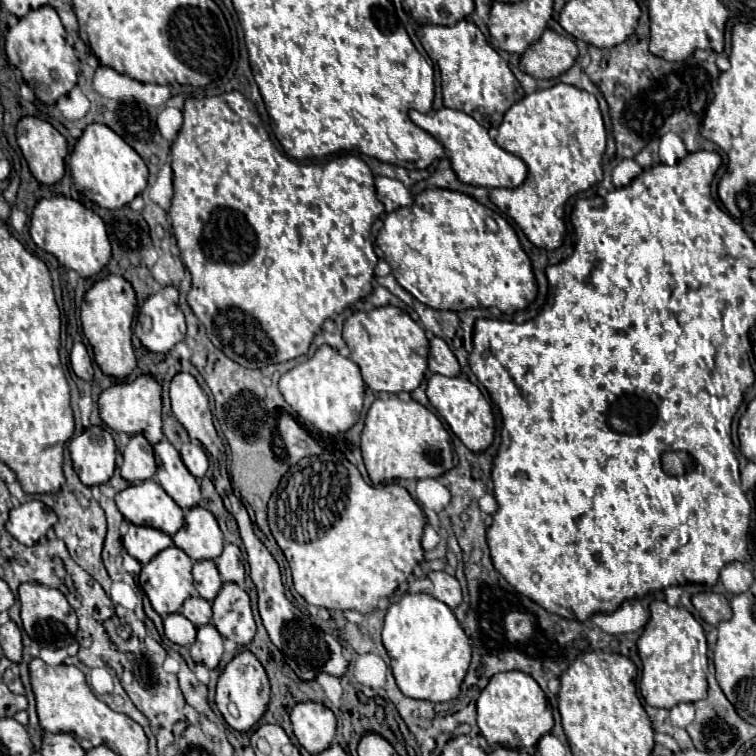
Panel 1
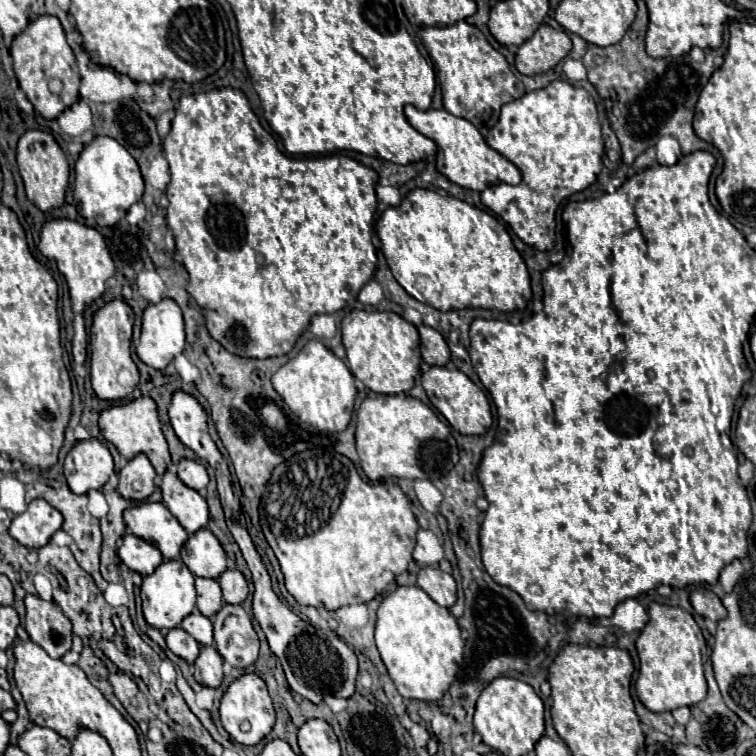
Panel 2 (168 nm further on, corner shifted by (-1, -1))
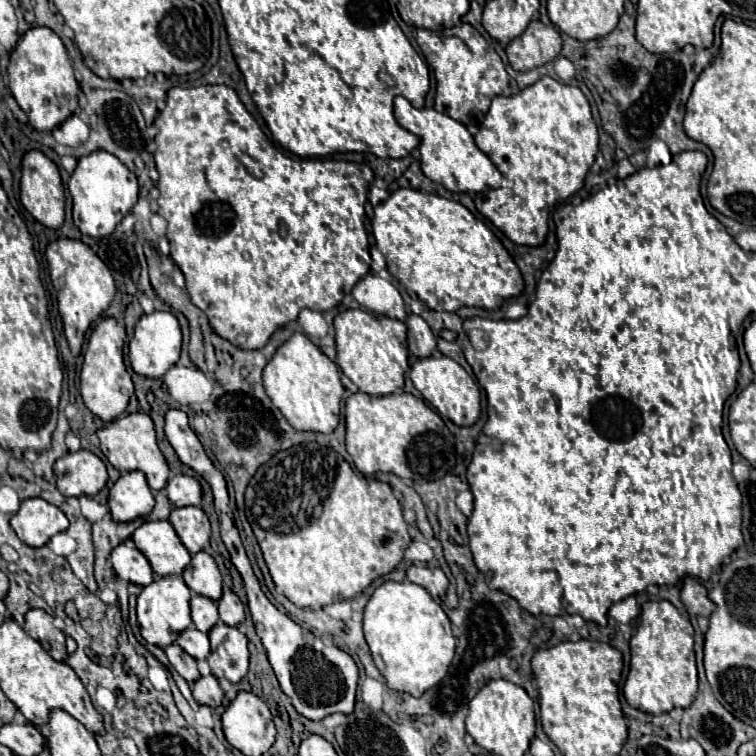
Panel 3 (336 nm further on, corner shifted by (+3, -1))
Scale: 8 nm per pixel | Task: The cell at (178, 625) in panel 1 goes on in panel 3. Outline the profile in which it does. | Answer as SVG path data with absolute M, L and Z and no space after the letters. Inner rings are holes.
M178 644L168 646L164 652L166 652L170 664L174 666L174 670L176 670L188 684L194 684L194 682L200 678L200 672L198 672L198 668L196 668L196 660L192 660L192 656L188 656L186 652L180 652L180 646L178 646Z

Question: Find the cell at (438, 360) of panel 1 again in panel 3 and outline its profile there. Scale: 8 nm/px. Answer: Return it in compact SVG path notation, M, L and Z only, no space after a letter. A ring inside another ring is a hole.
M408 314L406 318L406 326L408 326L408 342L410 342L410 350L416 358L424 358L424 356L432 356L436 350L436 340L434 334L430 330L430 326L424 322L422 316L416 314Z

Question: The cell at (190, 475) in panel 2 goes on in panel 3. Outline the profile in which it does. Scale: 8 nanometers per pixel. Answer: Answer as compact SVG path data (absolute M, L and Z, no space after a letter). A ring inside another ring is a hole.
M174 476L168 486L168 498L172 502L174 508L182 508L182 506L198 506L200 504L200 484L192 478L192 476Z

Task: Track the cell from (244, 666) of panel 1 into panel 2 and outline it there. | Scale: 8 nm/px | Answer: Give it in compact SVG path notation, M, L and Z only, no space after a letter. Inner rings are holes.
M242 674L240 678L236 678L228 690L224 692L222 700L220 700L220 718L222 718L222 726L224 730L238 742L244 746L254 746L258 744L272 728L274 724L274 706L272 706L272 698L268 694L266 682L258 676L258 674ZM242 722L250 722L248 730L242 730L240 724Z

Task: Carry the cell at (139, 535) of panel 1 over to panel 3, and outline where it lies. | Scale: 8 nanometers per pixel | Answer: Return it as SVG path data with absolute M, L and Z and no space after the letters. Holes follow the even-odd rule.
M126 540L124 544L120 544L112 550L110 562L114 566L116 576L130 584L148 586L154 580L154 572L150 568L146 556L140 550L136 550L132 540Z

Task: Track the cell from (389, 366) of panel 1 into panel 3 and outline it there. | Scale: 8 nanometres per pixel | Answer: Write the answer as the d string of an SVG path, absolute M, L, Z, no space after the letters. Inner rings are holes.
M344 310L334 318L336 330L336 362L342 372L358 386L360 392L370 396L386 396L402 390L404 372L408 368L406 324L388 316L372 314L366 310Z

